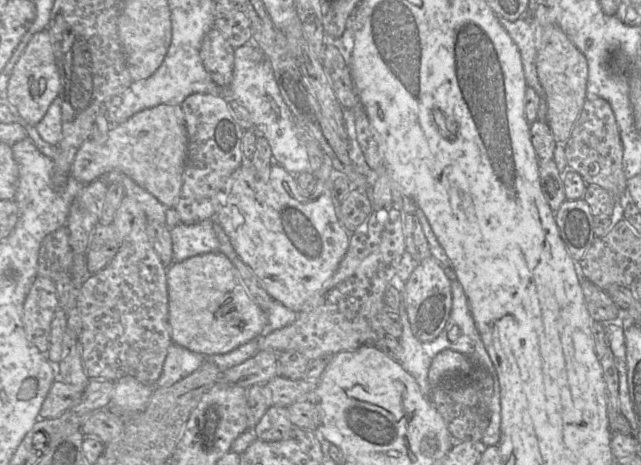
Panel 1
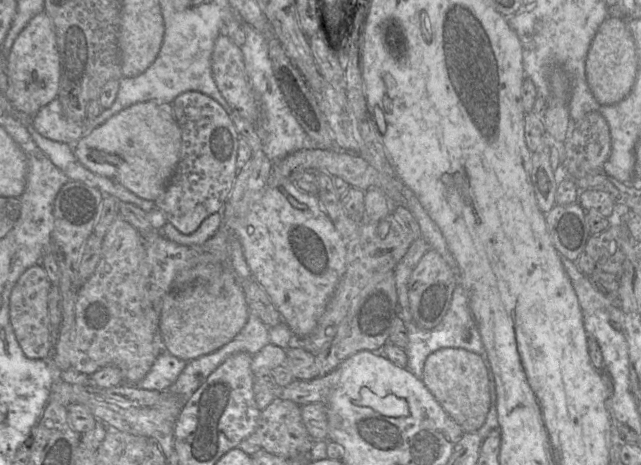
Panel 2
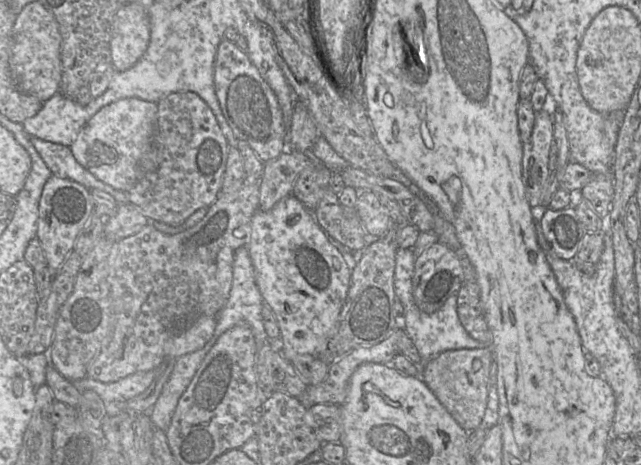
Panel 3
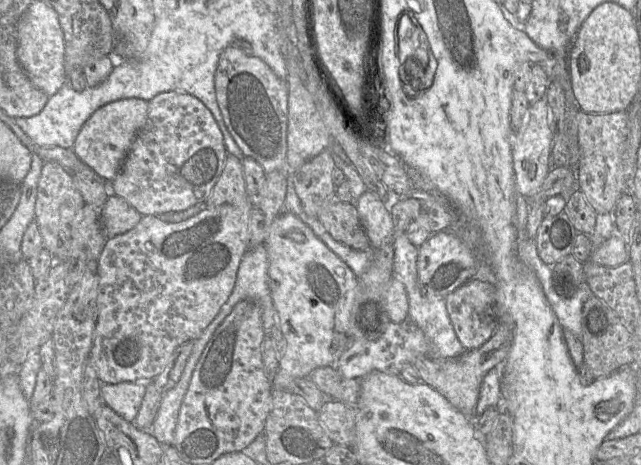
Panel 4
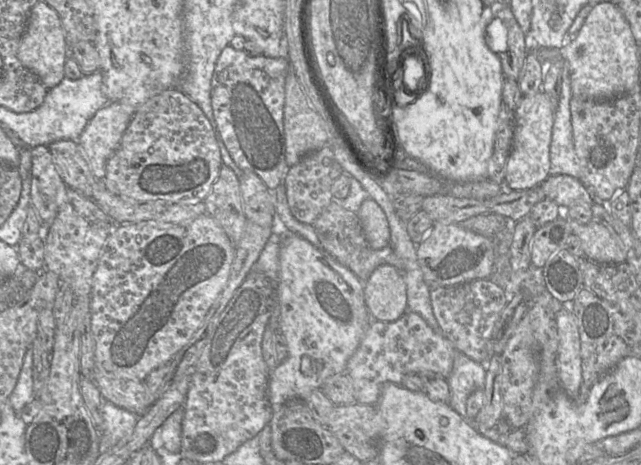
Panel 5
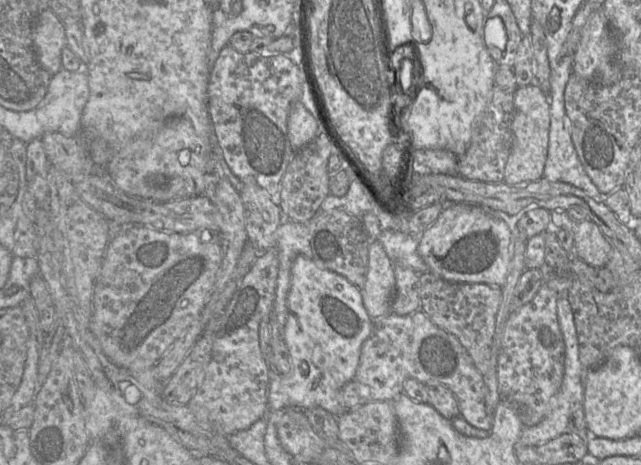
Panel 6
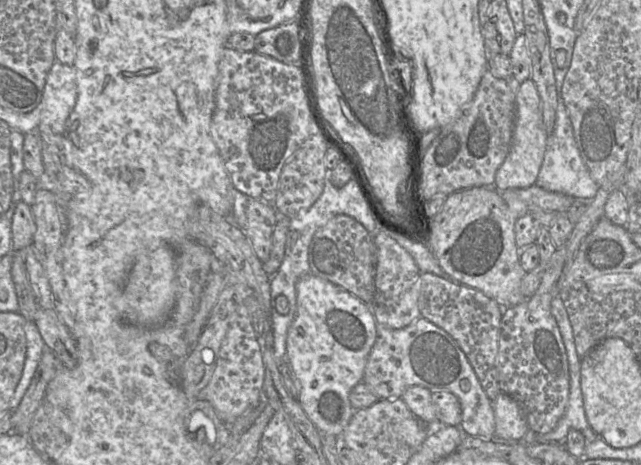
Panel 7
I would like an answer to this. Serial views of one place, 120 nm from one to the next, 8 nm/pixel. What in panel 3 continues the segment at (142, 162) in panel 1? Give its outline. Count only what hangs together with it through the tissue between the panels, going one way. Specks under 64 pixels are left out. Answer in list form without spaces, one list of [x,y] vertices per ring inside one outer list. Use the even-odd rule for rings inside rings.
[[[124,98],[101,108],[81,129],[72,144],[76,161],[97,179],[116,190],[128,192],[142,175],[142,161],[155,136],[157,103]]]

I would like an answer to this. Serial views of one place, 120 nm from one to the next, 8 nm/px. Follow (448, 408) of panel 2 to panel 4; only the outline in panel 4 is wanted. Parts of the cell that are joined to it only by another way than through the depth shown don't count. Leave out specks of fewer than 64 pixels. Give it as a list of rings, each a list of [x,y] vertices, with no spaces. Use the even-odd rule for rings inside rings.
[[[499,323],[494,334],[477,349],[466,350],[458,357],[438,361],[439,369],[435,381],[435,389],[465,416],[475,419],[483,378],[495,366],[503,365],[512,342],[512,327]]]

